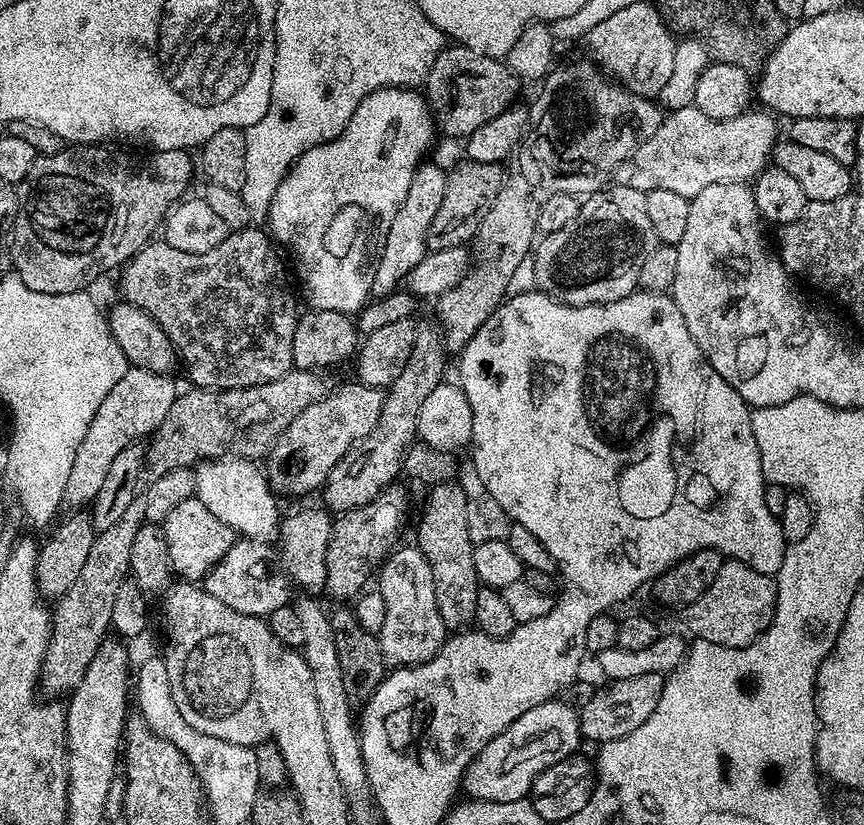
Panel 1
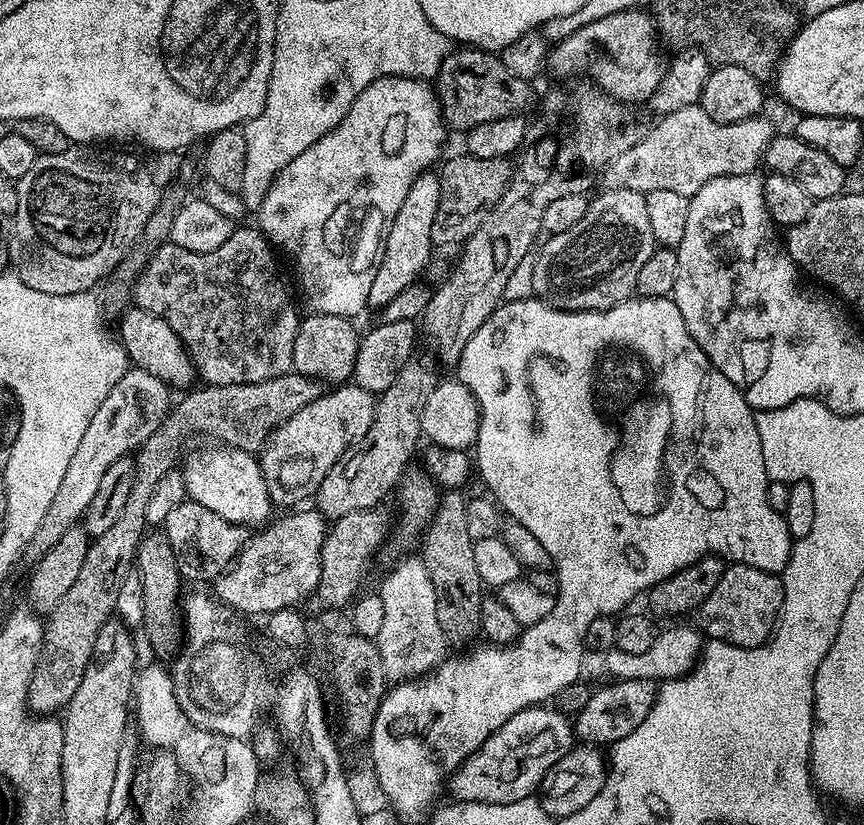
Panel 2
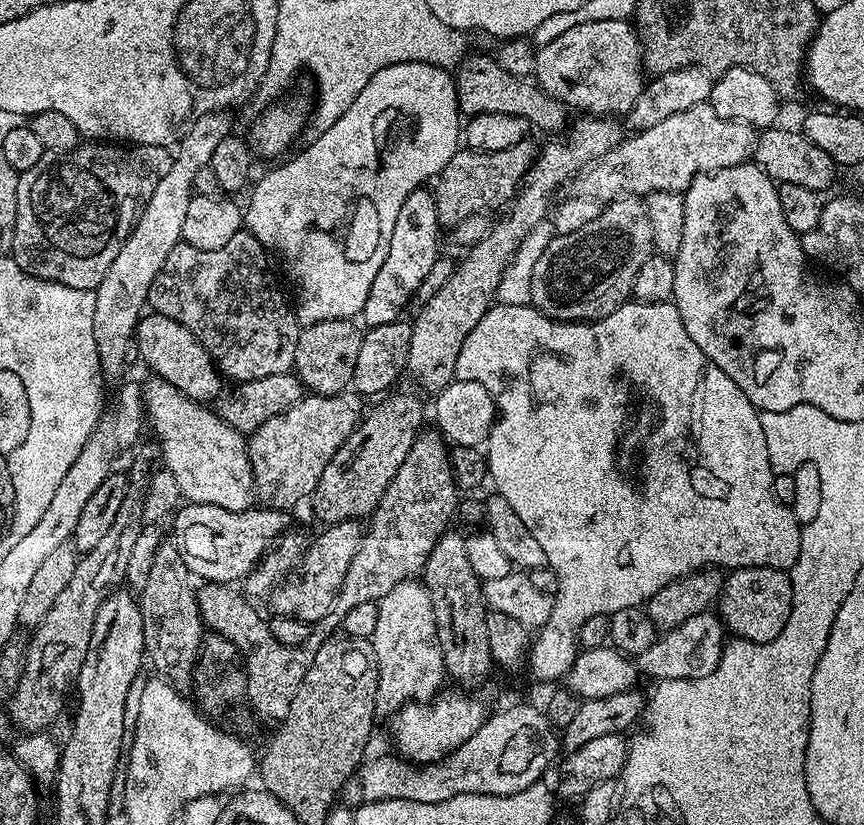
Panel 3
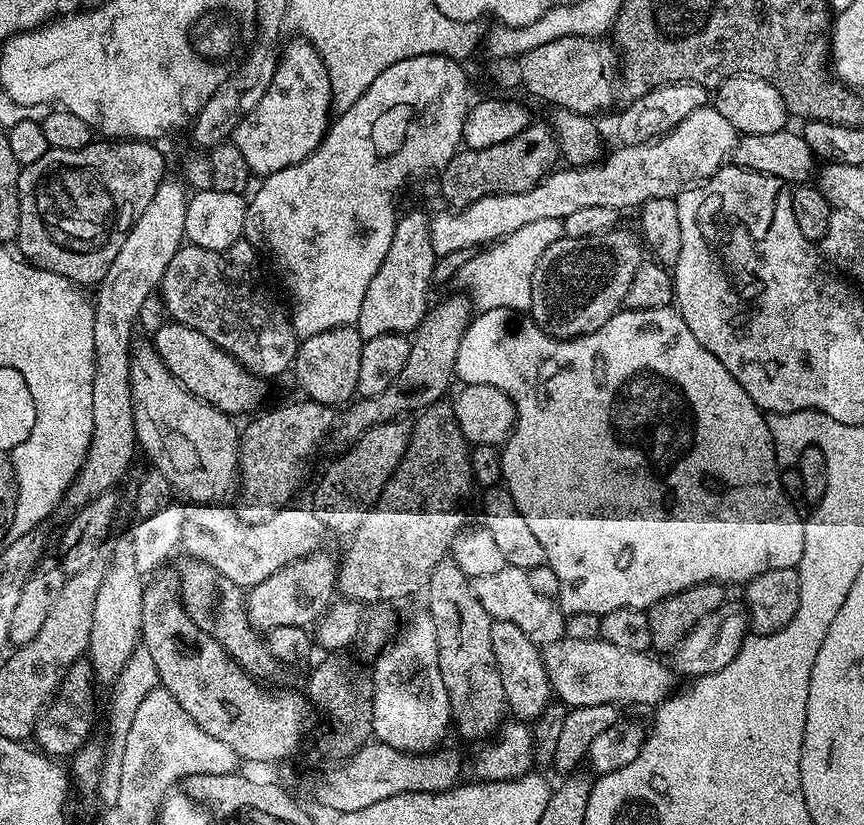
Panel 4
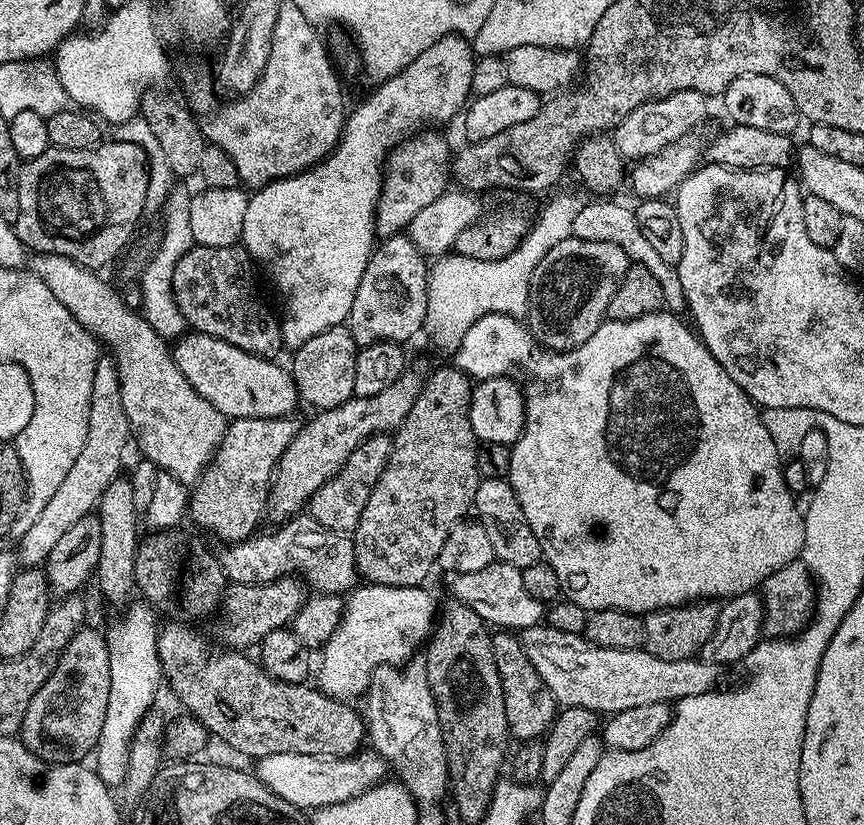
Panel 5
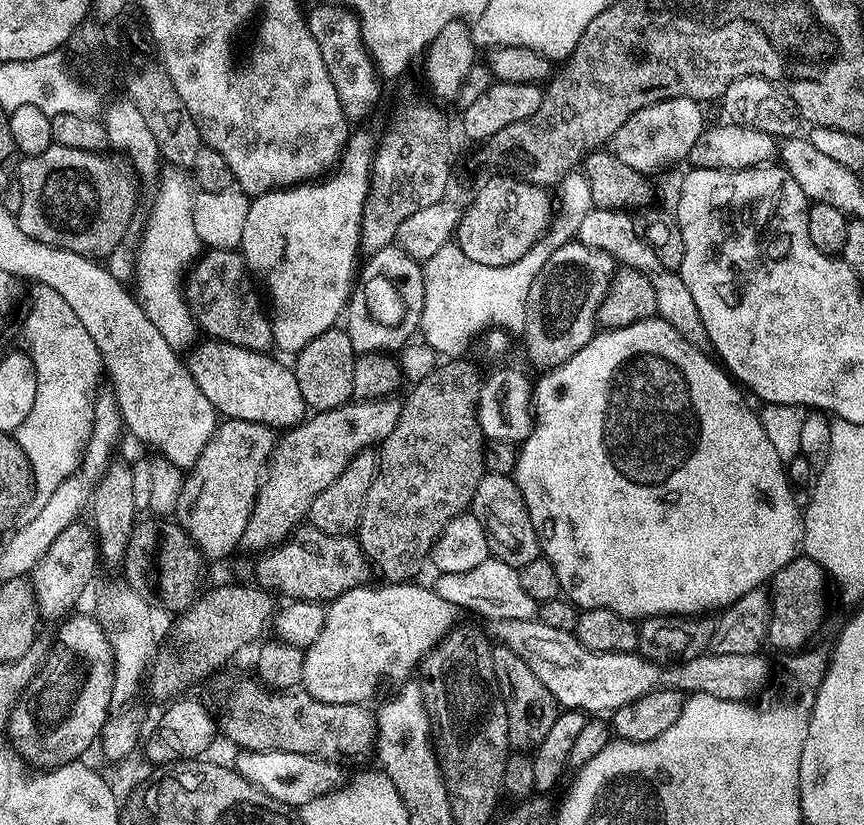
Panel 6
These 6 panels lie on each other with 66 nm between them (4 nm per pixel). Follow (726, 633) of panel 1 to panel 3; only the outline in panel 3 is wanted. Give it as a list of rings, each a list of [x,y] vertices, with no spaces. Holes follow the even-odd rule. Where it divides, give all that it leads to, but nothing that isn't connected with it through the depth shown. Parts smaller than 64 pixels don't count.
[[[737,568],[725,575],[718,615],[733,637],[765,644],[782,634],[782,626],[786,626],[786,618],[790,618],[792,590],[792,577],[787,571],[779,568]]]

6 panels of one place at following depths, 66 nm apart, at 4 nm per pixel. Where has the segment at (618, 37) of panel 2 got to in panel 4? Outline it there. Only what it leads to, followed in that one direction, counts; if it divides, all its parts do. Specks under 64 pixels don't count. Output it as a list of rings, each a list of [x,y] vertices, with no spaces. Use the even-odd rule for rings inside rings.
[[[567,36],[519,57],[522,66],[522,88],[545,100],[548,106],[565,108],[583,116],[595,117],[608,108],[618,96],[618,53],[607,39],[595,36]]]

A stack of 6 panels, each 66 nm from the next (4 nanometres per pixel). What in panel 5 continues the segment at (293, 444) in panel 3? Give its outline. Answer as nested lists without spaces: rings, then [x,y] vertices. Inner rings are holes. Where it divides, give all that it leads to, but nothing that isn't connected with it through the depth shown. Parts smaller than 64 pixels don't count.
[[[242,418],[231,421],[225,427],[224,437],[211,464],[205,468],[199,480],[191,489],[188,498],[187,515],[200,528],[205,528],[212,536],[224,540],[225,545],[236,544],[240,540],[247,540],[257,531],[256,526],[260,519],[263,521],[268,507],[268,493],[272,486],[274,469],[284,457],[284,451],[290,446],[290,442],[296,436],[298,424],[295,419],[281,418]]]

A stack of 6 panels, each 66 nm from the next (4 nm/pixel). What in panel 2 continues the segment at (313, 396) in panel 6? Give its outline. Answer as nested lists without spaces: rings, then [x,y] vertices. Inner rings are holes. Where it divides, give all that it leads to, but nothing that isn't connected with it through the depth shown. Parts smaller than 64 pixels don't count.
[[[312,312],[301,319],[298,334],[294,338],[294,358],[292,366],[295,372],[308,376],[324,386],[339,386],[353,379],[354,362],[358,358],[358,346],[361,333],[351,319],[338,314]]]

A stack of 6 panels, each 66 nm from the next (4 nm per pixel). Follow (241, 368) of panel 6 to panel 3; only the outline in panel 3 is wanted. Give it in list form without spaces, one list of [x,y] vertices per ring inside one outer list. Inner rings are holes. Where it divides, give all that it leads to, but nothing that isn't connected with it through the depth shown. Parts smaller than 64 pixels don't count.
[[[149,311],[136,323],[134,348],[148,363],[153,377],[170,382],[170,386],[177,388],[183,396],[197,402],[212,402],[221,395],[222,377],[212,362],[212,356],[202,342],[198,342],[198,338],[182,326],[182,322],[174,322],[174,318],[166,318],[161,312]]]

